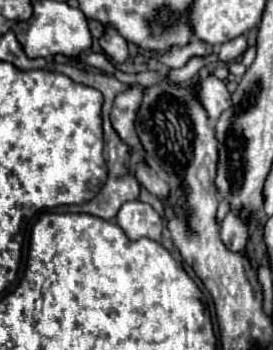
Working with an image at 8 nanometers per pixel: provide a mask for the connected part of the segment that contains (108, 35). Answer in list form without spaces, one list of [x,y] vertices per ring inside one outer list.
[[[106,27],[106,33],[104,33],[102,39],[100,39],[100,47],[102,47],[104,53],[108,55],[108,59],[110,59],[112,63],[116,63],[116,65],[120,65],[120,63],[124,63],[124,61],[128,59],[128,55],[126,55],[128,45],[126,45],[126,41],[118,35],[118,31],[114,31],[112,27]]]

